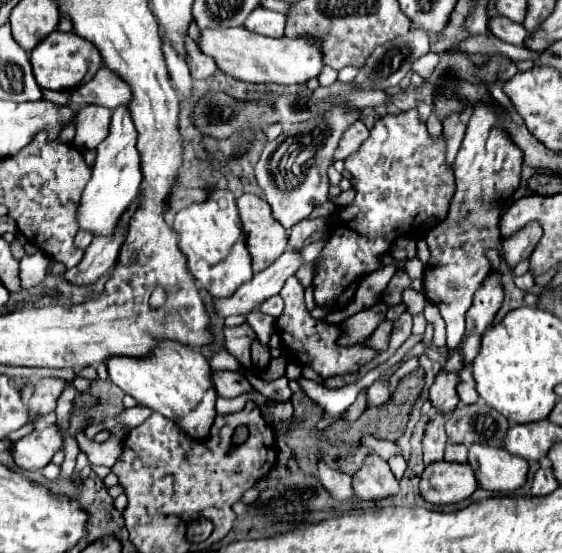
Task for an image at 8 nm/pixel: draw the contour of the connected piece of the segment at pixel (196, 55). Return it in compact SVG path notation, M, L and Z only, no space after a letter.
M186 35L184 47L186 49L186 59L188 59L188 67L190 67L192 79L206 79L206 77L210 77L216 71L214 59L208 57L208 55L204 55L198 49L198 45L190 39L189 35Z

